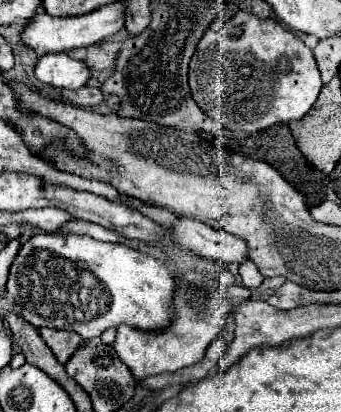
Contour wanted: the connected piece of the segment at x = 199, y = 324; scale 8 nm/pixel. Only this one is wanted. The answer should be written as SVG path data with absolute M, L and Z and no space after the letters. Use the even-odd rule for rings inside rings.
M185 273L183 277L175 277L175 297L173 297L173 309L175 309L175 321L173 325L163 333L147 333L131 327L119 327L117 339L115 339L115 351L119 359L131 369L133 377L137 381L143 381L151 375L169 373L183 369L187 365L195 365L203 361L205 351L209 343L221 333L225 319L231 311L231 303L245 301L251 297L251 289L233 285L227 295L223 295L215 281L209 279L203 273Z

